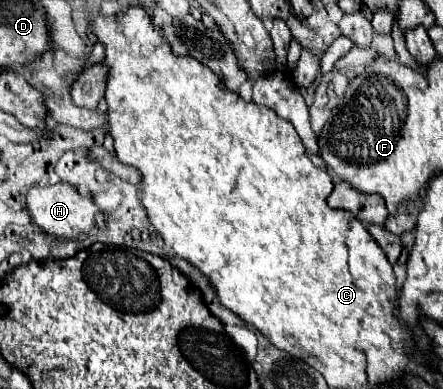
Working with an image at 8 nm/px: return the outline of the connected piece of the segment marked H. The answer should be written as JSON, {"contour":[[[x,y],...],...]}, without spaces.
{"contour":[[[59,182],[55,186],[33,186],[27,194],[27,210],[39,228],[59,238],[77,238],[83,232],[87,234],[95,230],[95,216],[101,212],[91,196],[81,196],[75,186],[65,182]]]}

